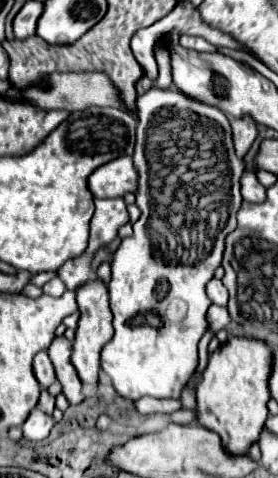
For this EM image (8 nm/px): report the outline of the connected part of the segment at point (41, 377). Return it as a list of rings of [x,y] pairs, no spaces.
[[[39,352],[35,356],[35,360],[33,360],[33,374],[39,380],[41,388],[49,388],[55,382],[55,370],[53,370],[53,364],[51,364],[47,352]]]

